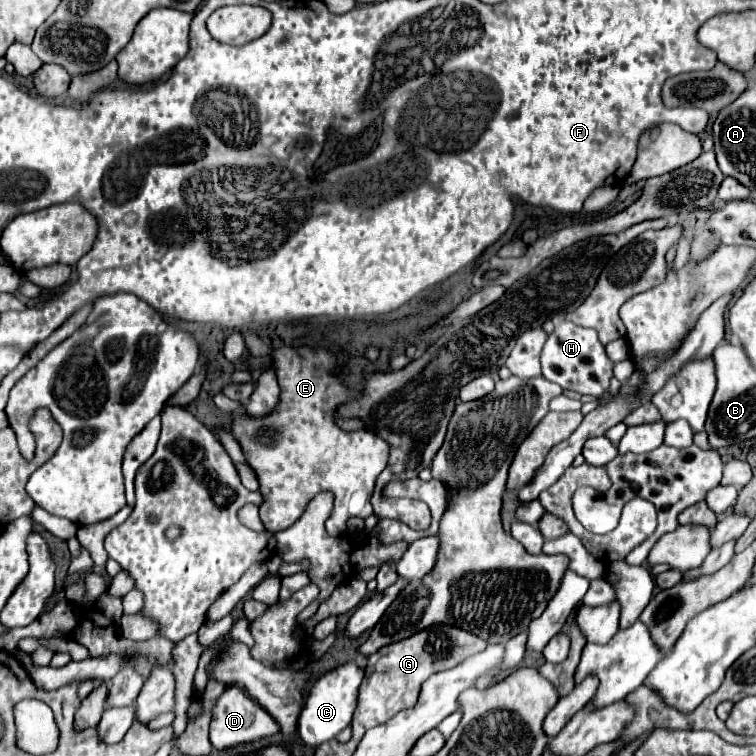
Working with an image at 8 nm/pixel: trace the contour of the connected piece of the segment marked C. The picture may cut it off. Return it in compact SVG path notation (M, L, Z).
M345 664L345 666L339 666L339 668L323 674L313 684L313 688L309 690L305 708L299 716L299 724L297 724L299 736L309 748L317 748L323 742L337 738L337 734L351 724L351 716L353 716L353 710L357 704L357 690L359 690L361 680L363 680L363 670L357 668L355 664Z

